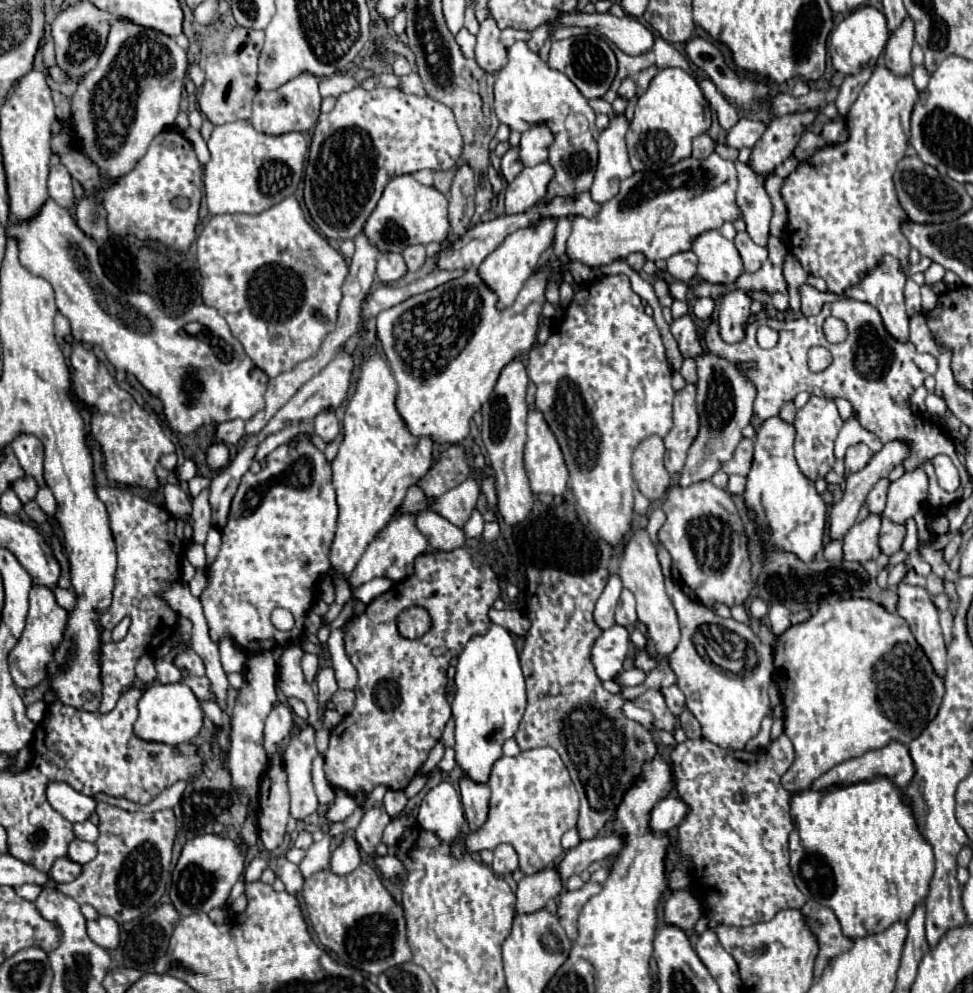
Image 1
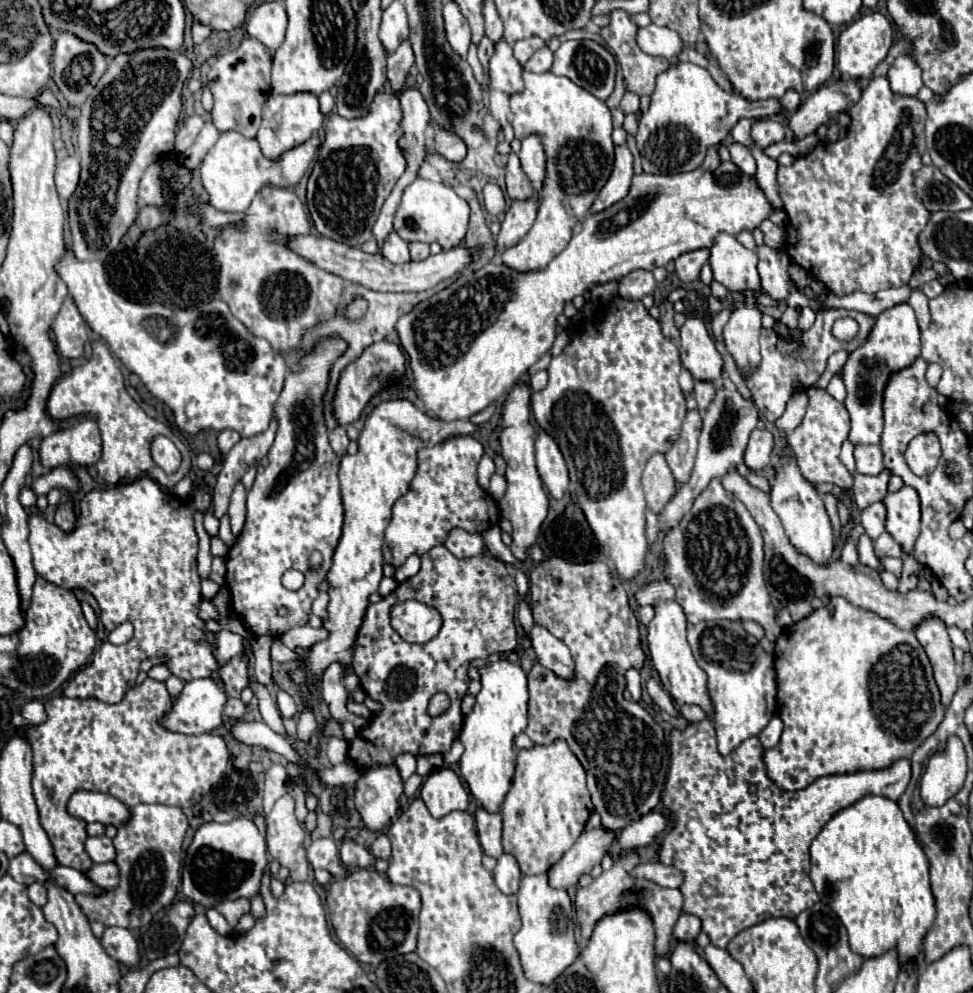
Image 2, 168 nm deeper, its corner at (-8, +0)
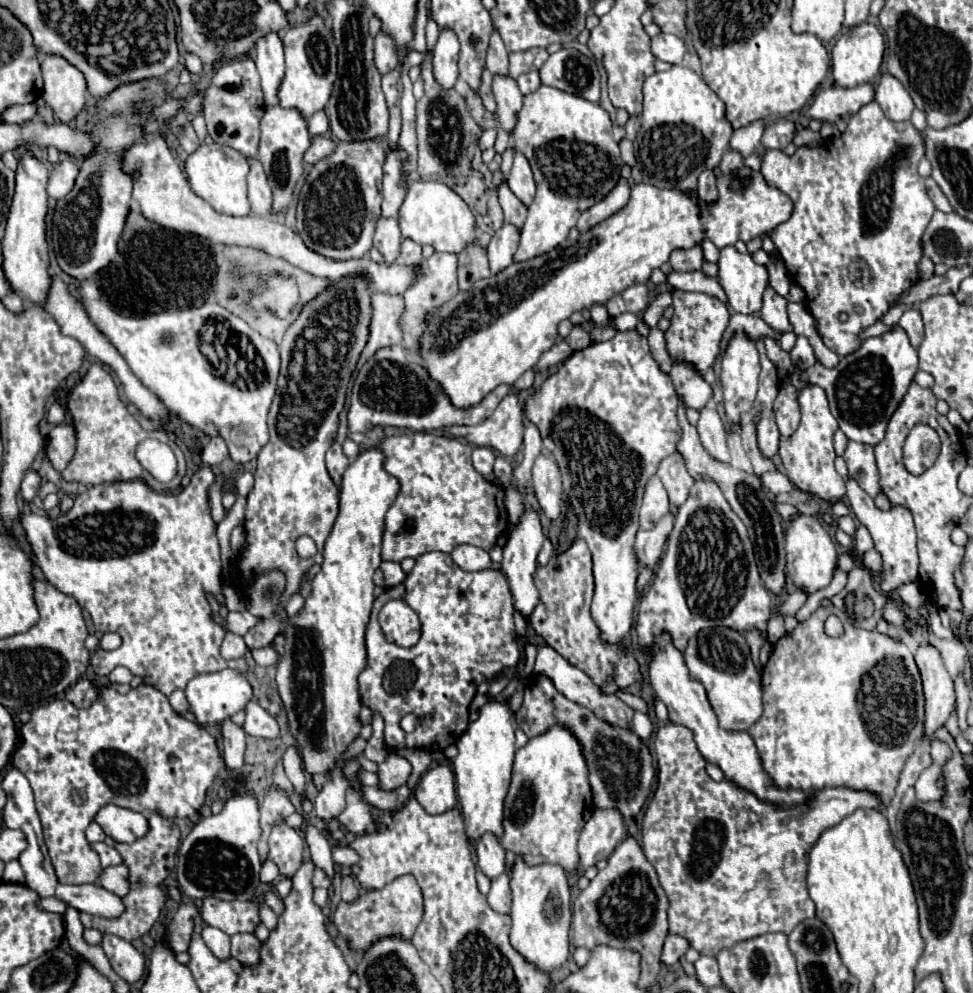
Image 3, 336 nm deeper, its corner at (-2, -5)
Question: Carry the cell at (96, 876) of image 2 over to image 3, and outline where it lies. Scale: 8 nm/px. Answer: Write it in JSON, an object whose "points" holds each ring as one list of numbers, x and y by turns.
{"points":[[120,864,120,866,104,868,98,878,98,884,118,896,126,896,128,894,128,866]]}

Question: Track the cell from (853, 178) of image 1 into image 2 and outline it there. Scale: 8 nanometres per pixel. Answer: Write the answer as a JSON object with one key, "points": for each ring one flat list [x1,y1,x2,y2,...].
{"points":[[876,77,864,87,860,101,850,109,850,117,852,123,844,139,820,143,790,167,778,167,780,195,790,219,786,225,786,253,836,295,852,291,874,293,878,289,908,285,922,259,918,233,930,219,914,189,914,173,920,169,920,155,926,149,924,103,918,97,894,95,888,79]]}

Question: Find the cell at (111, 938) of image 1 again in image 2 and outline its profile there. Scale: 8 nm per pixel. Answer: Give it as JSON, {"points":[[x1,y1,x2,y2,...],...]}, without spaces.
{"points":[[106,927,100,941,102,941,102,947,106,949,106,953,112,959,116,959,116,961,120,961,128,967,134,967,138,963,138,959,140,959,138,943,128,929,124,929,124,927]]}

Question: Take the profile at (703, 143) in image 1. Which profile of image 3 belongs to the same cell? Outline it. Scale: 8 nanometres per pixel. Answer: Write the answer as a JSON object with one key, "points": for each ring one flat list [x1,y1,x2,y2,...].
{"points":[[704,170,698,178,698,196,700,200,704,200,706,204,716,202,718,200,718,192,716,192,716,178,712,170]]}

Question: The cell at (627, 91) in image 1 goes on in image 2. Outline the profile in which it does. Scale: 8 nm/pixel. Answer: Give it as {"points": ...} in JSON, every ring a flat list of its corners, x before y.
{"points":[[626,91,624,97,622,97,622,101,620,101,620,109,624,113,636,113,638,107,640,107,640,97,634,95,632,91]]}

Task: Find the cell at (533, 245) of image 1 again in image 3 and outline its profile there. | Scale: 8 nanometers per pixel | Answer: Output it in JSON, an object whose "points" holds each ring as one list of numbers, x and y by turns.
{"points":[[540,86,538,92,524,96,524,106,518,112,518,124,512,132,512,138,514,138,514,148,522,152,530,162,536,180,536,198,528,206,528,218,522,228,520,246,518,252,514,254,514,260,520,262,546,254,558,244,562,244,568,238,570,228,576,226,580,212,604,200,604,196,618,184,624,162,620,158,618,144,612,140,612,122,608,112,600,104,588,102,580,96,550,86]]}

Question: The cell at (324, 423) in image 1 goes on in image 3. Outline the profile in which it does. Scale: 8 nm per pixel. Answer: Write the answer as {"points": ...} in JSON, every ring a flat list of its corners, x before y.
{"points":[[334,442,334,444,328,448,328,452,326,452,326,470,328,470,330,478,334,480,336,488,340,488,340,480,342,480,344,470,348,468,348,462,350,462,350,460,344,456,342,446,340,446,338,442]]}

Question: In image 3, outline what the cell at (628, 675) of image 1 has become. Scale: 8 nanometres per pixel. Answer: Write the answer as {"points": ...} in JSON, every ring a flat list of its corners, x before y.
{"points":[[672,722,658,728,654,750,658,760,658,788,642,818,642,848,670,900,670,934,686,938,694,950,706,956,718,956,722,948,732,948,760,934,790,934,802,920,812,918,814,904,806,890,806,866,812,844,816,844,820,832,836,826,856,808,876,808,880,804,874,794,850,788,812,792,812,802,790,810,764,804,732,782,714,782,704,770,704,758,694,744,692,732]]}

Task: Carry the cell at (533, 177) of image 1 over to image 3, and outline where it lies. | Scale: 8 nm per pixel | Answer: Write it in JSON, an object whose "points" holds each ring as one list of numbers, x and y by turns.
{"points":[[504,224,490,240,488,244,488,262,490,262,490,270,492,274,502,272,508,264,512,264,512,256,518,248,518,228,512,224]]}

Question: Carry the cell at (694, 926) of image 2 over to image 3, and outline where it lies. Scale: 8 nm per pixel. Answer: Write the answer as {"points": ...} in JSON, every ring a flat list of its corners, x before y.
{"points":[[668,936,664,942,664,948,662,948,660,962,666,966,676,966,688,948,690,948,690,944,682,936]]}

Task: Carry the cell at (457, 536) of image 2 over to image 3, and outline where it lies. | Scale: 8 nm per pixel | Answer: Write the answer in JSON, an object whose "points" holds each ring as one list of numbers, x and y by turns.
{"points":[[462,544,452,552,452,560,466,572,480,572,492,566,490,554,482,548,470,546,470,544]]}

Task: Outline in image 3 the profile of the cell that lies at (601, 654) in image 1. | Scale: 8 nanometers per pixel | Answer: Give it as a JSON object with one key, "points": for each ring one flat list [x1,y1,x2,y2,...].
{"points":[[636,712,636,714,634,714,634,720,632,720,632,728,634,728,636,736,640,736,640,740,648,742,648,738,650,738,650,734,652,734,652,722,648,720,646,714]]}

